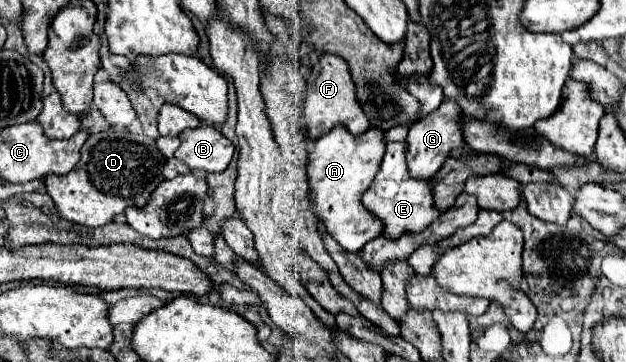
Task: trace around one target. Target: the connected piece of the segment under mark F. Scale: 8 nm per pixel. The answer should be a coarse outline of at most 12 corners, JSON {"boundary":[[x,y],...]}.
{"boundary":[[321,55],[307,79],[307,137],[363,135],[345,59]]}

